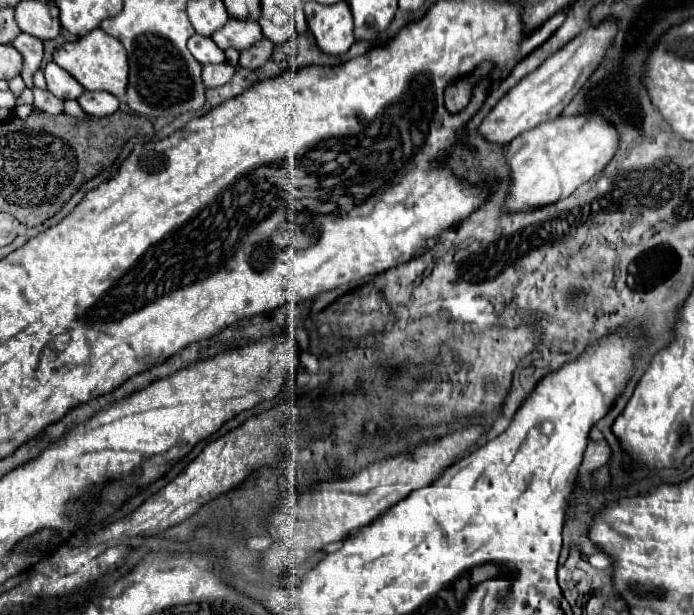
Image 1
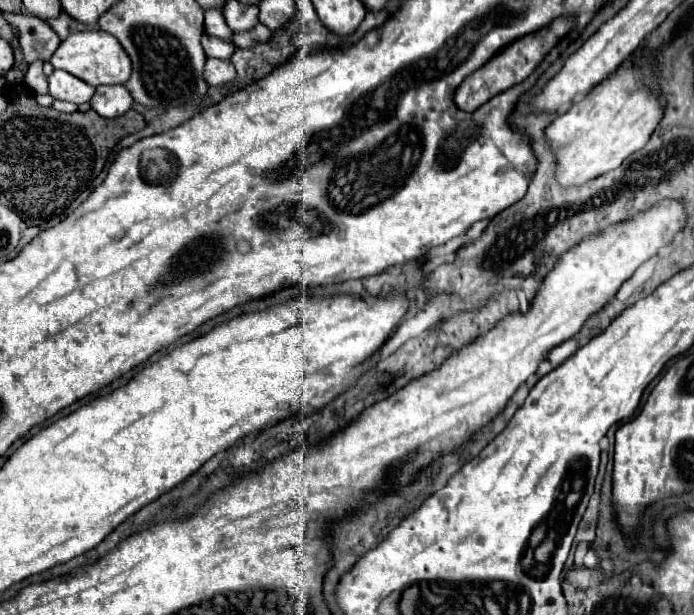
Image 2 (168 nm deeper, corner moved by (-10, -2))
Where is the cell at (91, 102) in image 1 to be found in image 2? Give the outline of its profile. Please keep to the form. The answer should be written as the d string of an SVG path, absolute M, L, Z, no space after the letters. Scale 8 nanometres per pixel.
M103 85L97 87L89 103L101 117L121 117L131 109L133 97L123 85Z

